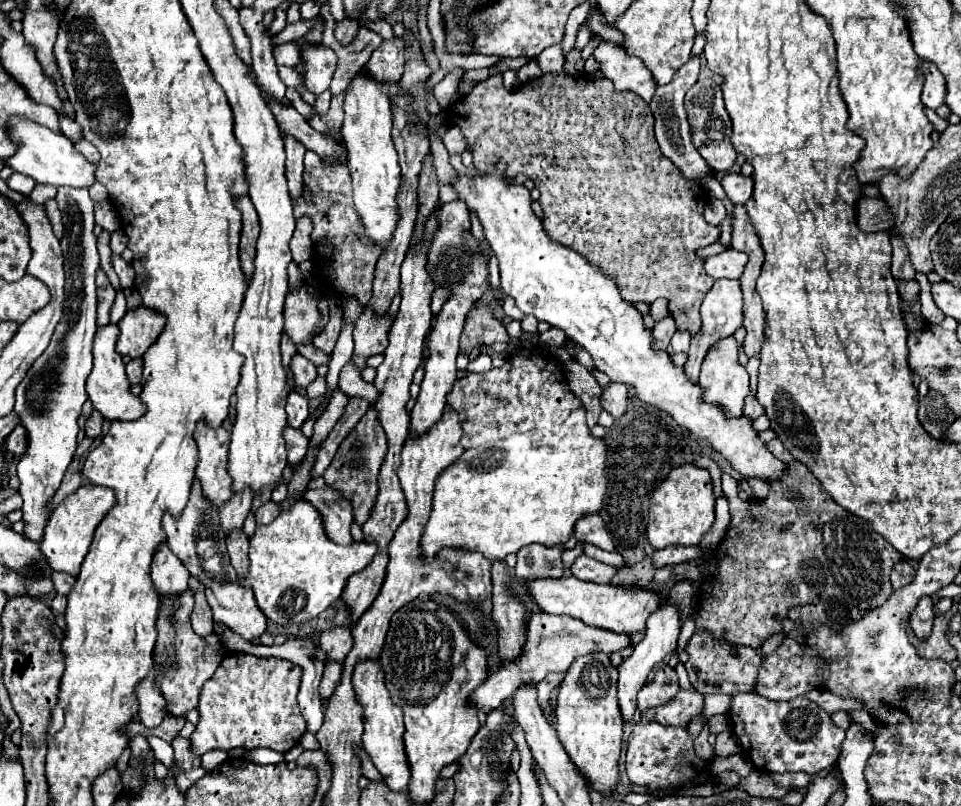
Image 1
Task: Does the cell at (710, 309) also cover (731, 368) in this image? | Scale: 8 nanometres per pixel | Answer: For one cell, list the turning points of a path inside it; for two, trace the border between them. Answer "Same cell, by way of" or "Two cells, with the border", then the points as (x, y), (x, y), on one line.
Two cells, with the border (717, 339), (733, 335)

